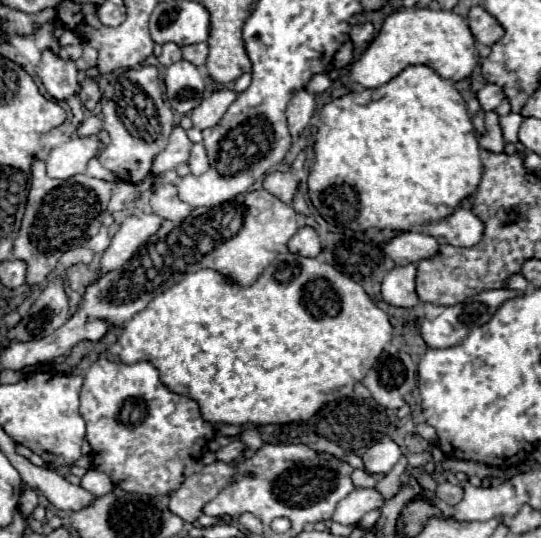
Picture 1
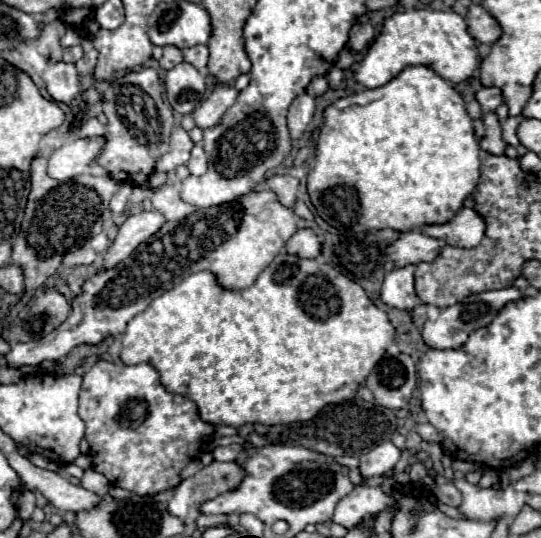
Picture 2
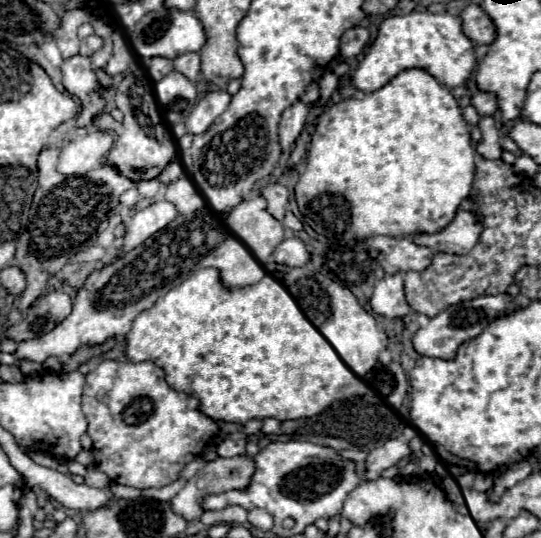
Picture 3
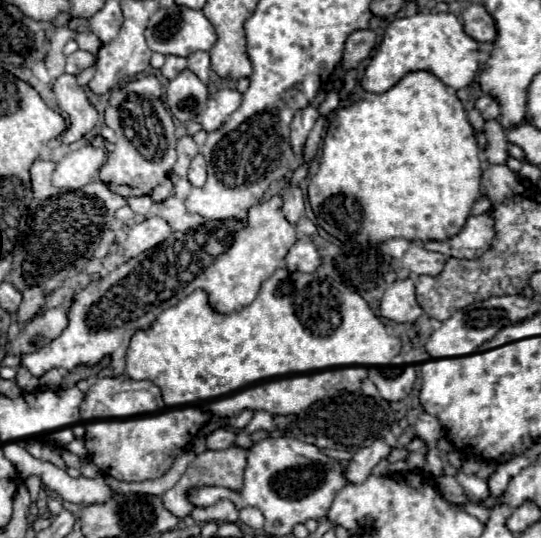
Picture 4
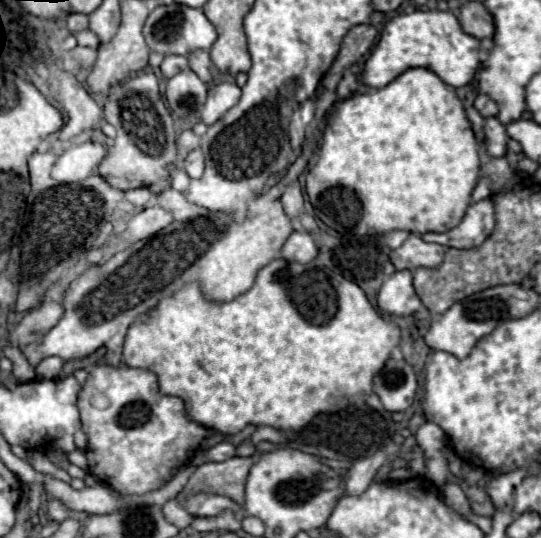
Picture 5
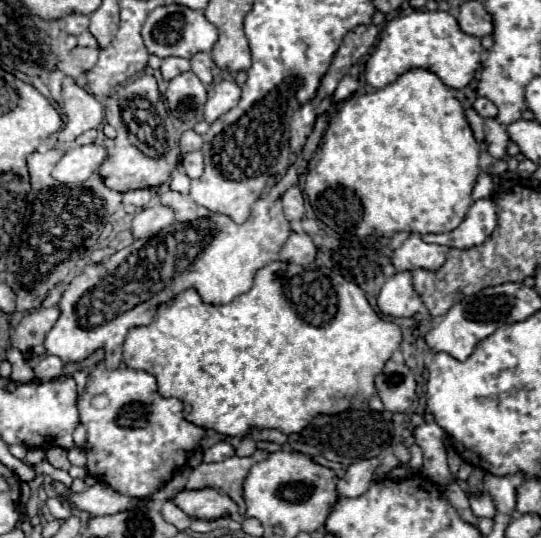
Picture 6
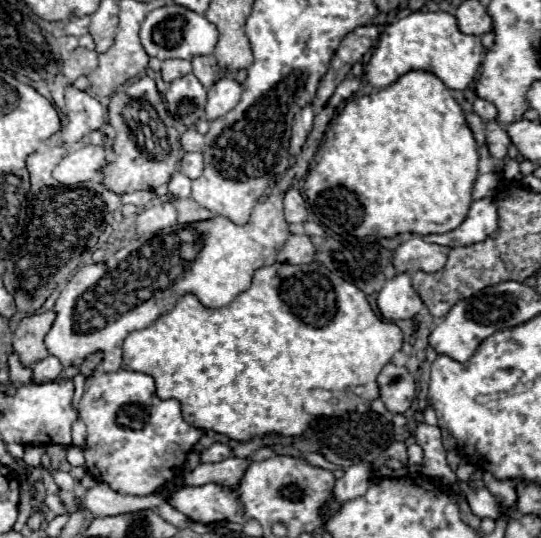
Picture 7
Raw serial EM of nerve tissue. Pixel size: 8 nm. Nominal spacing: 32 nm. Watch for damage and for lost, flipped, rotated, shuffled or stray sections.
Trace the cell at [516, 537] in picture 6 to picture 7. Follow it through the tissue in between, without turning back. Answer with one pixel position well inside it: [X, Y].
[524, 531]

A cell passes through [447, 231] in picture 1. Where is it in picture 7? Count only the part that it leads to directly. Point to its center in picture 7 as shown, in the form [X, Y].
[482, 222]

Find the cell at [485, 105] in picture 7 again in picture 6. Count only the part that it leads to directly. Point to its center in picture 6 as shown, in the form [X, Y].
[486, 110]

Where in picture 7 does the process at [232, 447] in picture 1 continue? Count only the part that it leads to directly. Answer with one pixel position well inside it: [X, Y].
[217, 453]

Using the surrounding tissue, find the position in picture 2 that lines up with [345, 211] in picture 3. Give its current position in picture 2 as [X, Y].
[356, 204]

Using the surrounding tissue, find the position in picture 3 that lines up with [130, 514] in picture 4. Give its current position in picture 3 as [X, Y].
[136, 520]

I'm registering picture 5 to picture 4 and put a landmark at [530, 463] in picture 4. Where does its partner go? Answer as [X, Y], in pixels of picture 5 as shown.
[532, 472]

